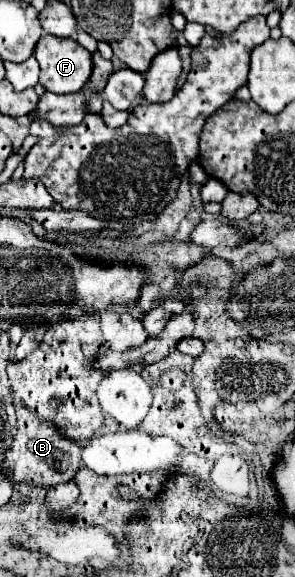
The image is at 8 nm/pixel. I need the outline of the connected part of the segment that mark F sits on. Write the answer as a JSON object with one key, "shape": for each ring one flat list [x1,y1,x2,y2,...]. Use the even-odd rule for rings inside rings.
{"shape":[[45,36,35,46,35,58,41,66,39,82,53,94,73,94,79,92,91,76,91,54,71,38]]}

